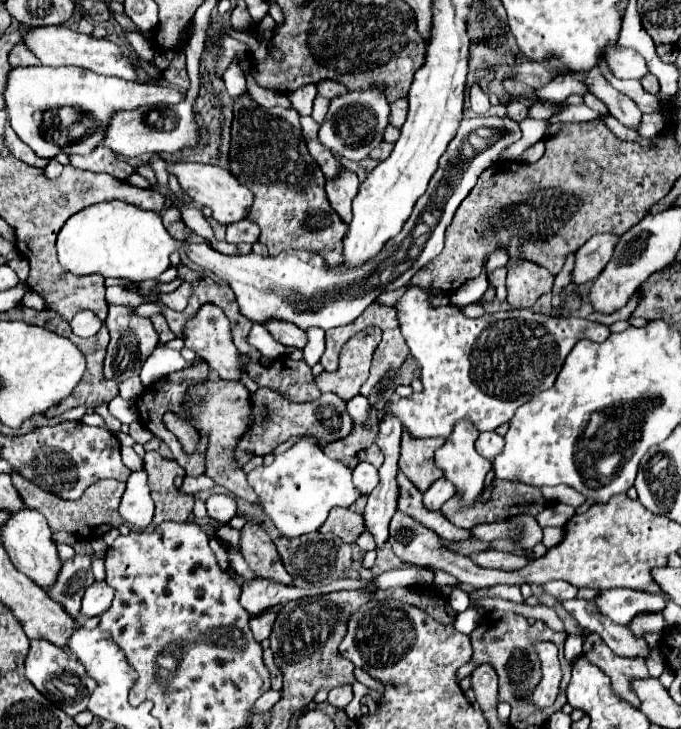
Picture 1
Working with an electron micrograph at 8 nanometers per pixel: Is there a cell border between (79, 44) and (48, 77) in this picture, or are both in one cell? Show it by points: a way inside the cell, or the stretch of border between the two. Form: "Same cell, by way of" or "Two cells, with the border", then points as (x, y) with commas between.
Two cells, with the border (40, 65), (55, 68), (74, 66), (103, 76), (117, 77), (126, 81), (138, 81)

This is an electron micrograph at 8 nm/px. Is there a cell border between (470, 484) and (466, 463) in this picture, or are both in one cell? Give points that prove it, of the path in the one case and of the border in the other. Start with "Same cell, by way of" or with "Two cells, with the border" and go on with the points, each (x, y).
Same cell, by way of (464, 472)

